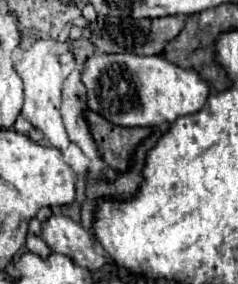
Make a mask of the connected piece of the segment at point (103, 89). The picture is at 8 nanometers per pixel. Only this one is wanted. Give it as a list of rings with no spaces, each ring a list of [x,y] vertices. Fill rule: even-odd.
[[[94,54],[86,58],[82,66],[82,82],[86,86],[86,106],[116,126],[160,126],[162,122],[172,124],[178,116],[196,114],[210,94],[208,84],[194,70],[174,66],[160,56]]]

